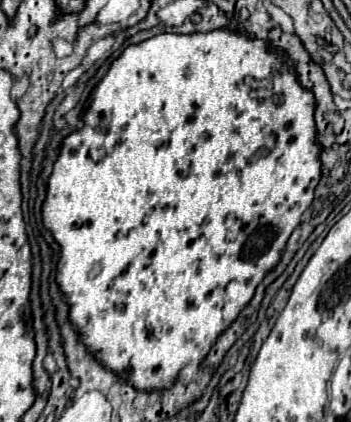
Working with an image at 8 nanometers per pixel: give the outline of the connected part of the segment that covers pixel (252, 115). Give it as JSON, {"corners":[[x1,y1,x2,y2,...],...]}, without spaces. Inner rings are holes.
{"corners":[[229,29,191,35,163,33,139,45,129,45,123,55,113,61,107,75,91,93,89,109,83,115,83,129,63,141,53,175,49,177,47,201,43,203,43,223,61,245,57,281,69,303,71,323,79,329,83,343,107,369,123,373,137,389,167,389,187,363,203,361,217,335,237,319,239,311,253,297,259,281,277,265,289,235,299,225,305,209,313,203,313,189,321,175,313,109,313,93,297,83,279,51,269,51,265,41,249,39],[185,69,191,73,185,75],[247,77,255,81,267,79,273,85,255,89,247,85]]}

